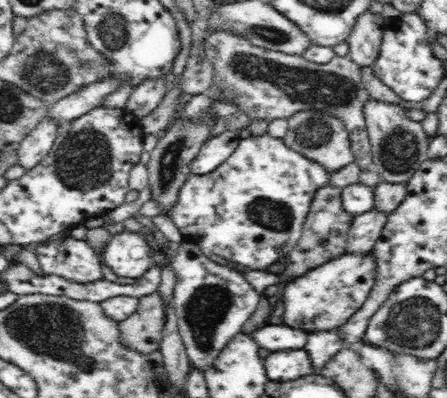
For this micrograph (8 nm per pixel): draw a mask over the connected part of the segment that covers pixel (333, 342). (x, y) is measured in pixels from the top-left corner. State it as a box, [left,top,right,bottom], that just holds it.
[306,328,346,374]

